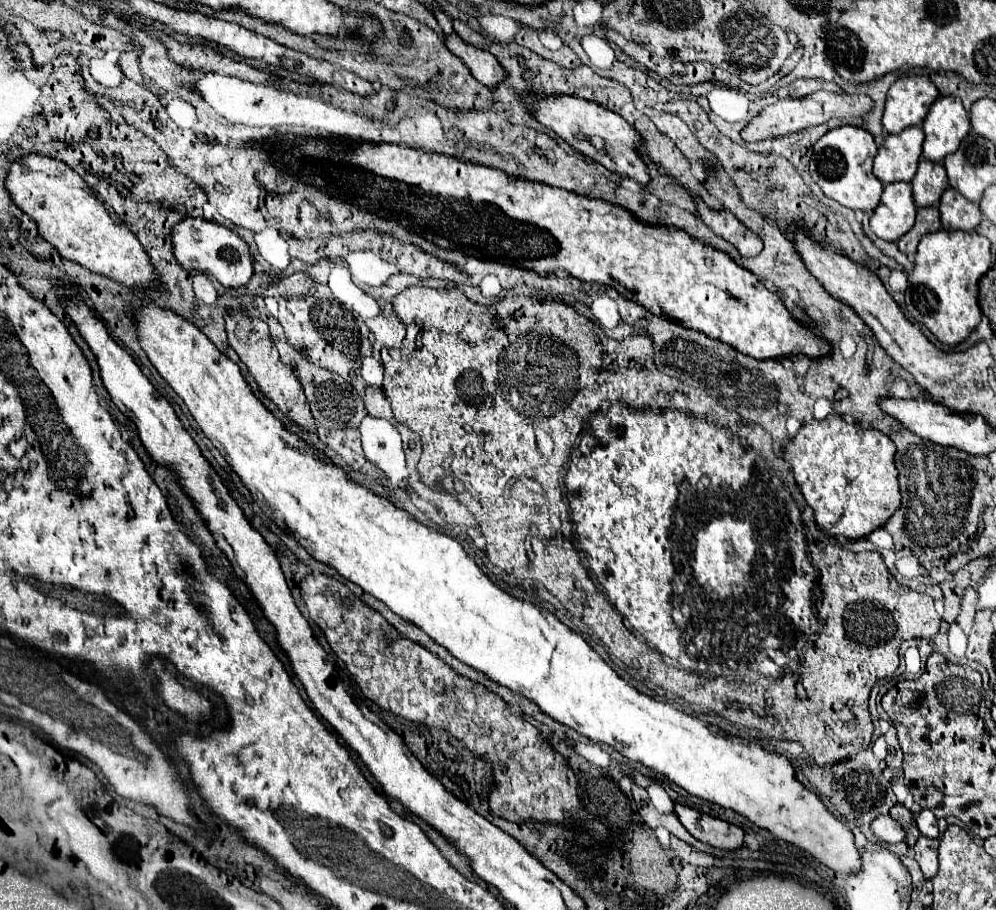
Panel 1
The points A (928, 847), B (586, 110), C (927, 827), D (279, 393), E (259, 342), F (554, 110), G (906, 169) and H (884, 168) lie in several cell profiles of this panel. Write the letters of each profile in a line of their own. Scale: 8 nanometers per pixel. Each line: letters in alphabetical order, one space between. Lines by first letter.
A
B F
C
D E
G H

